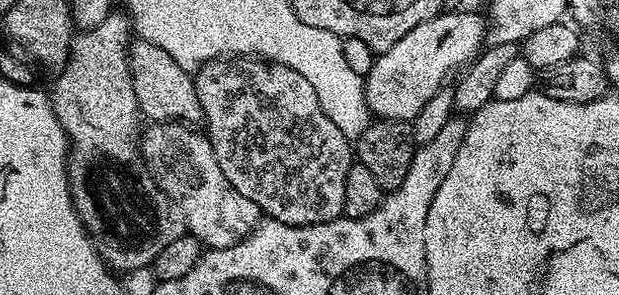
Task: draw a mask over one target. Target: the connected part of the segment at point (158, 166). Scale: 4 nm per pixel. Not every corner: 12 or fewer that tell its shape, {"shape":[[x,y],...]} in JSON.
{"shape":[[147,125],[140,153],[203,247],[232,248],[260,211],[205,133]]}

